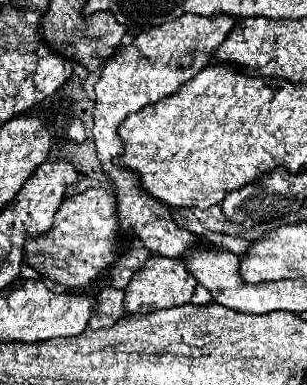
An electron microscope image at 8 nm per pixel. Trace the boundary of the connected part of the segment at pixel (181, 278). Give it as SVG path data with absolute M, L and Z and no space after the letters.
M154 253L152 259L148 259L144 263L144 267L132 275L128 287L124 289L126 291L124 311L126 313L152 313L158 309L186 305L186 303L190 303L196 285L198 285L198 281L186 271L184 263L180 259L168 259L168 257Z

